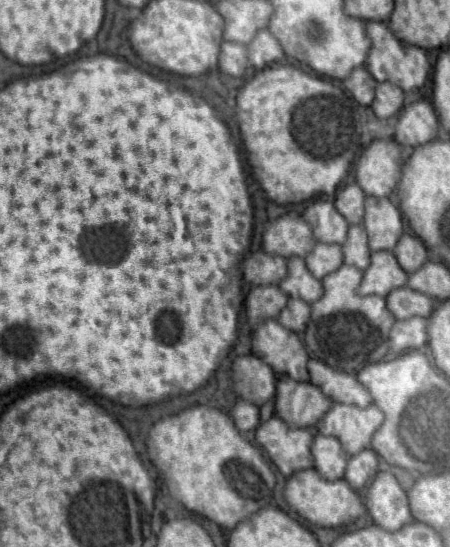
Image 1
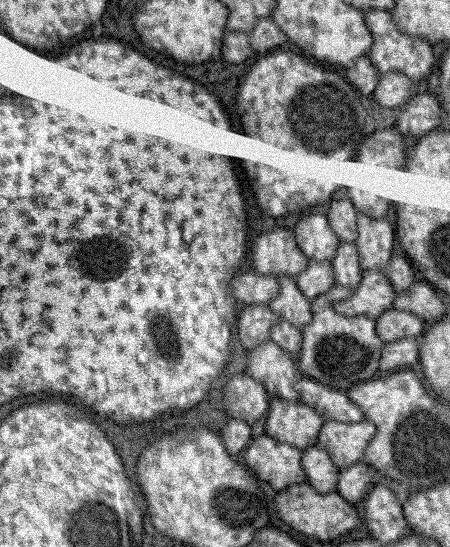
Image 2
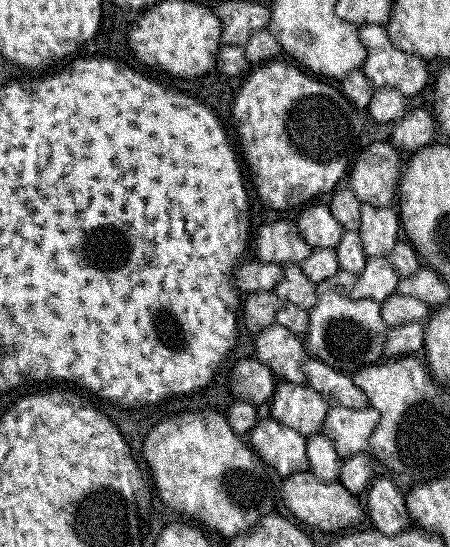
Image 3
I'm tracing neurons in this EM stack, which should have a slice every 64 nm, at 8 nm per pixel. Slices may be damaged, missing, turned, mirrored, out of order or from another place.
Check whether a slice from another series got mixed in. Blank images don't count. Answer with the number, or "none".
none

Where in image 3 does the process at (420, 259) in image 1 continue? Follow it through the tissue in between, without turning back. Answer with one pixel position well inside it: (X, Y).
(403, 260)

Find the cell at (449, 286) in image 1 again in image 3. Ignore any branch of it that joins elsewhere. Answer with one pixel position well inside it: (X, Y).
(426, 287)

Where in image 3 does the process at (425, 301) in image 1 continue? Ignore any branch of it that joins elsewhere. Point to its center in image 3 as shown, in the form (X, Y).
(398, 310)

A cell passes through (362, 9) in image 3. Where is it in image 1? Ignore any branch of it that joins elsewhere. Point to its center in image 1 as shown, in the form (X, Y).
(365, 4)

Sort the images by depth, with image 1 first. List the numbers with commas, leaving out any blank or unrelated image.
1, 2, 3

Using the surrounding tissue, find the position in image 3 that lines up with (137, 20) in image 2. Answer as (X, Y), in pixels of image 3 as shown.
(131, 36)

